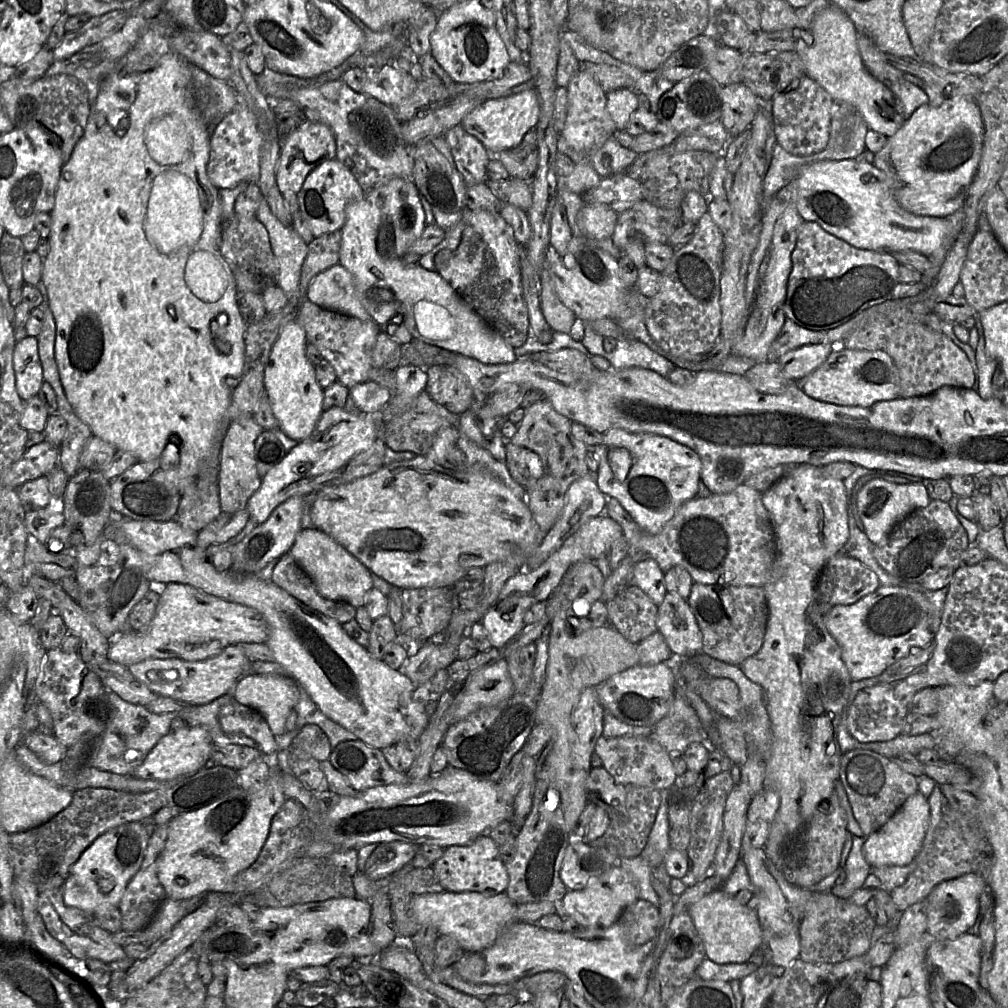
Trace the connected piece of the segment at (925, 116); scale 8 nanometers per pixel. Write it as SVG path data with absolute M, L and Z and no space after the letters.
M947 97L938 107L928 103L916 109L876 153L874 165L890 176L893 195L905 210L921 216L946 217L964 206L980 164L983 142L984 123L976 99Z

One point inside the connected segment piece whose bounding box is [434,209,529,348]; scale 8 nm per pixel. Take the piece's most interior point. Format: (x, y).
(484, 269)

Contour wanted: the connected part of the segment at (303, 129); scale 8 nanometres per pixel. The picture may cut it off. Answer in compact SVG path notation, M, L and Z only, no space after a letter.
M307 120L290 135L283 136L279 160L275 168L276 185L280 191L298 193L308 174L321 163L335 159L336 141L332 129L323 123Z

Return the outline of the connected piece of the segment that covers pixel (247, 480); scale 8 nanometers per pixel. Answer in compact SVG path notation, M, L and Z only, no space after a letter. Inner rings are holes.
M243 414L230 424L222 442L217 479L221 512L234 513L244 508L249 498L260 487L262 477L256 467L255 441L263 430L252 414Z

